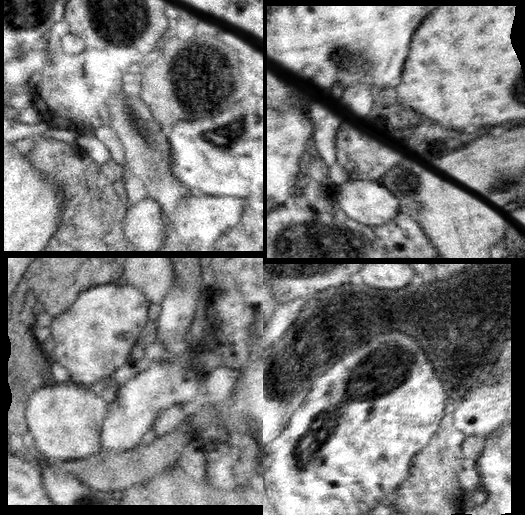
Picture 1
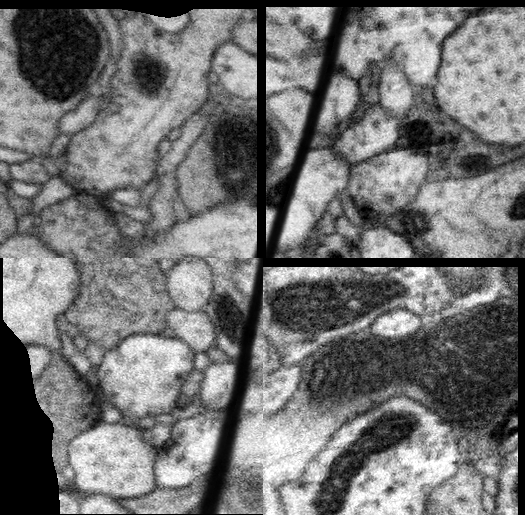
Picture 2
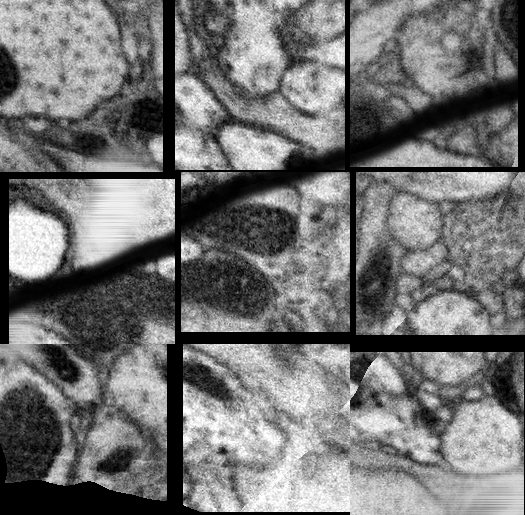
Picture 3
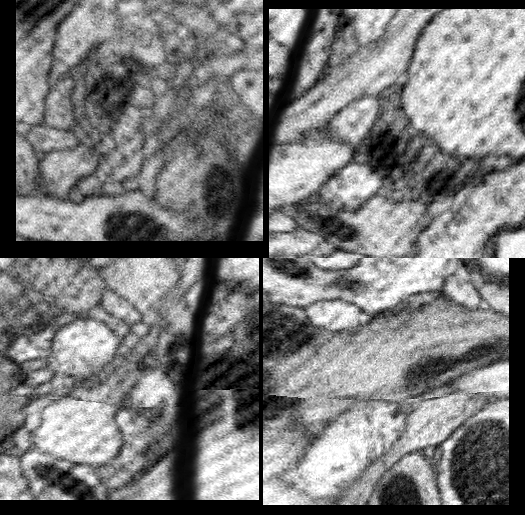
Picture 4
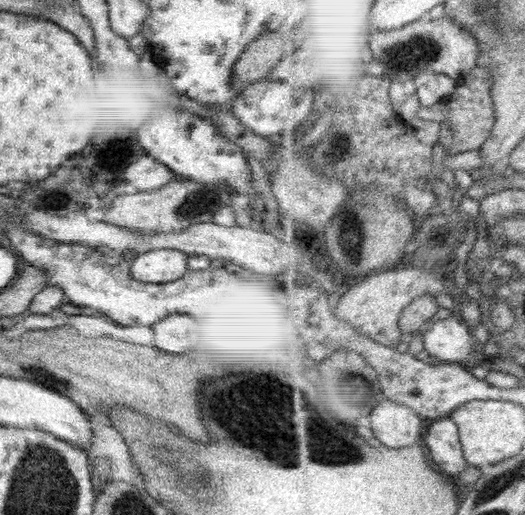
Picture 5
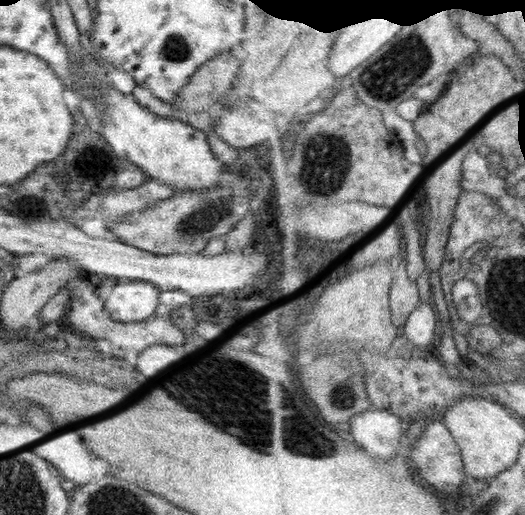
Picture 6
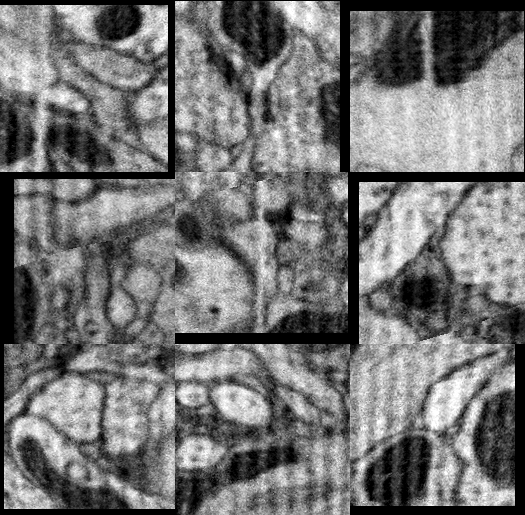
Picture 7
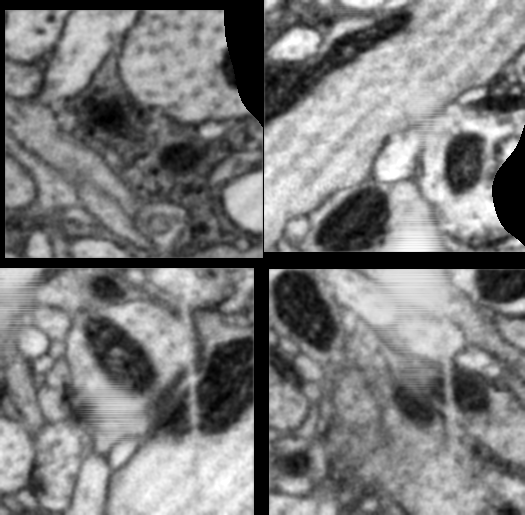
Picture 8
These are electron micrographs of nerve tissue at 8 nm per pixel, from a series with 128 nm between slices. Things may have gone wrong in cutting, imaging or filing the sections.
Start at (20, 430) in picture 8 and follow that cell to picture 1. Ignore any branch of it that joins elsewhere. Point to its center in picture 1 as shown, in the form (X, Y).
(64, 421)

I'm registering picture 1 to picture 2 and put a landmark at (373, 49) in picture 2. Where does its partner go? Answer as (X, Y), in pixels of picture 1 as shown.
(339, 47)

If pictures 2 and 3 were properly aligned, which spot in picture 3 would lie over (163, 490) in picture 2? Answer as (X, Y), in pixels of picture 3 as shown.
(438, 472)

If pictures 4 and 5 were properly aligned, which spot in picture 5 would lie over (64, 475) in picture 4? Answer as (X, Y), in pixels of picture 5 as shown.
(508, 476)

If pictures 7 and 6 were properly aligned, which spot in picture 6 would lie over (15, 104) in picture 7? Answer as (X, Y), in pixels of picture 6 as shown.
(299, 130)

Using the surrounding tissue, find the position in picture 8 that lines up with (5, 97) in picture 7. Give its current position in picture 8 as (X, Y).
(411, 366)

